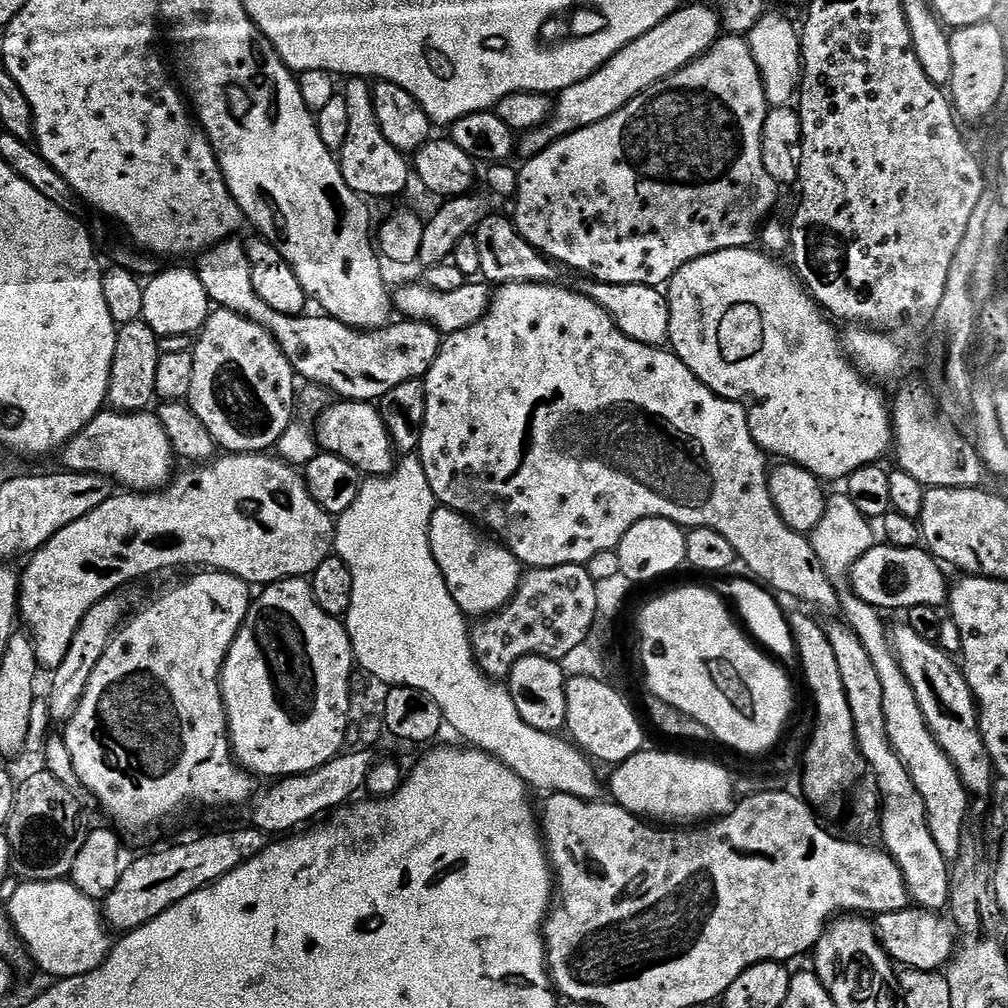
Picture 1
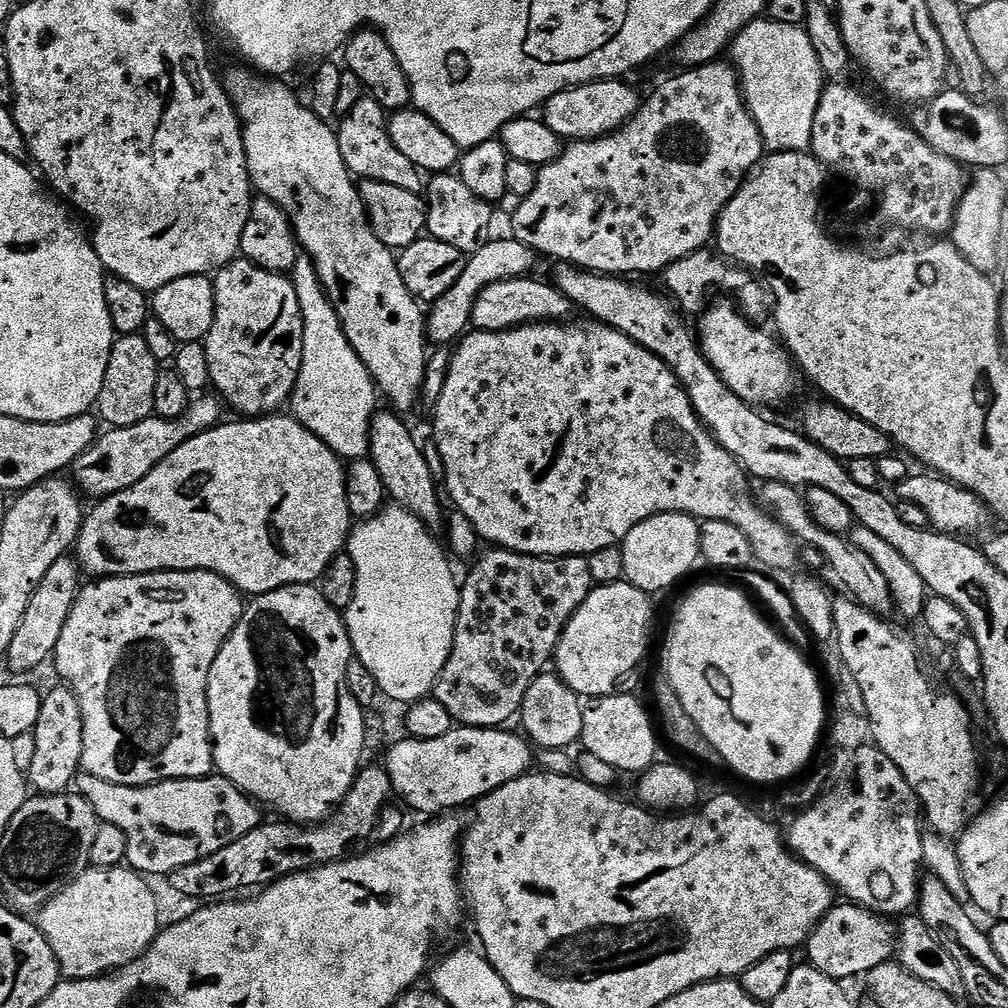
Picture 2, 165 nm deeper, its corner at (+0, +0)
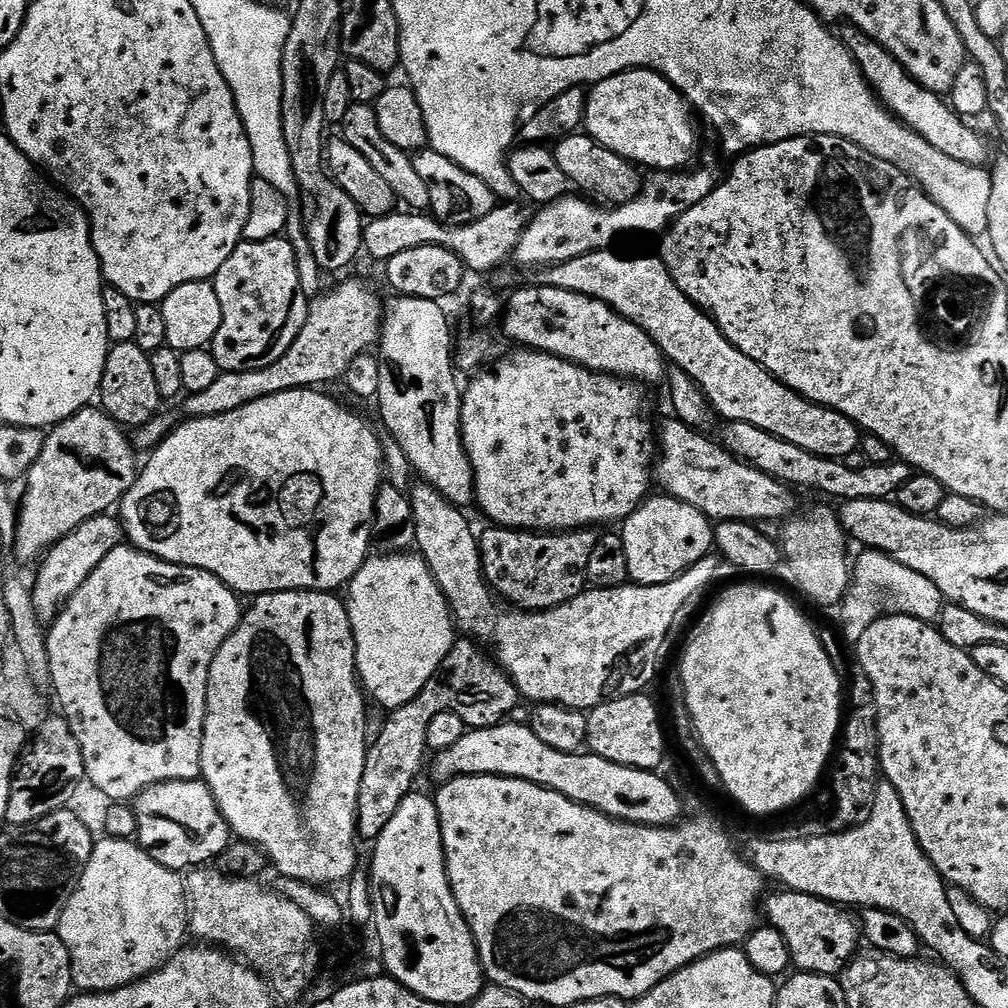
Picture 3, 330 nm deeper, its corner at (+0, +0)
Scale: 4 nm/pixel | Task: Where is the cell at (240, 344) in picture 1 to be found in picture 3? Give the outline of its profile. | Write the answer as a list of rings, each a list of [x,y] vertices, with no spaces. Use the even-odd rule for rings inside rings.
[[[283,235],[269,240],[249,240],[242,242],[222,262],[214,277],[218,302],[222,302],[222,326],[212,339],[210,350],[218,362],[221,372],[247,372],[250,368],[265,368],[270,362],[278,362],[286,350],[298,338],[302,326],[308,317],[310,297],[302,290],[298,282],[298,266],[292,244]]]

